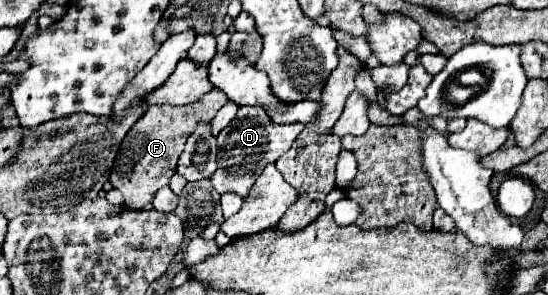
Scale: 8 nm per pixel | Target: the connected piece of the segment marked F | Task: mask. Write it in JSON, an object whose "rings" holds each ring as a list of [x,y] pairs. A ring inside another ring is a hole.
{"rings":[[[211,90],[199,102],[189,106],[171,106],[171,104],[153,104],[127,132],[123,144],[117,152],[115,164],[109,174],[109,182],[113,188],[121,190],[125,198],[125,206],[131,210],[141,210],[147,202],[153,200],[155,192],[169,184],[177,168],[177,158],[183,152],[183,144],[187,136],[195,130],[199,120],[213,120],[217,110],[227,104],[227,96],[221,90]]]}

